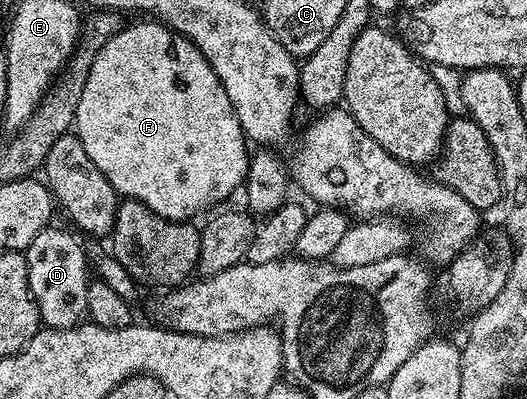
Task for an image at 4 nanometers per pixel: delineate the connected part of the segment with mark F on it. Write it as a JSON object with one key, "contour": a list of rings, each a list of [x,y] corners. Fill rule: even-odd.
{"contour":[[[157,20],[144,21],[146,22],[138,22],[135,26],[127,25],[119,34],[113,34],[108,44],[104,44],[104,48],[100,48],[88,72],[88,84],[84,84],[84,92],[80,92],[80,104],[76,108],[74,126],[80,144],[84,144],[84,152],[88,152],[92,164],[96,164],[100,172],[104,172],[112,188],[117,190],[123,199],[135,198],[137,202],[152,208],[152,212],[173,222],[194,220],[201,210],[213,211],[218,208],[213,206],[220,205],[237,186],[239,189],[245,183],[252,154],[251,151],[246,151],[246,146],[248,147],[246,133],[242,131],[240,120],[232,108],[232,100],[228,100],[228,92],[224,92],[224,84],[220,84],[212,64],[208,64],[206,57],[182,34],[175,34],[173,30]]]}

